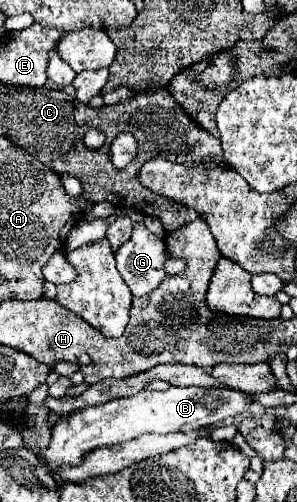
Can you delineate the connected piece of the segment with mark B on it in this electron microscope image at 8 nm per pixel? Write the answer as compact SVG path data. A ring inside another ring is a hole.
M169 386L165 392L139 392L135 396L129 398L121 398L121 400L111 400L107 404L101 406L93 406L93 408L85 408L85 410L77 410L73 412L73 416L63 422L59 420L53 428L51 434L51 442L49 448L39 450L37 454L41 454L41 458L47 464L49 472L55 472L61 468L61 464L81 464L83 456L89 454L95 448L101 446L109 446L109 444L119 444L119 442L127 442L133 440L141 434L169 434L169 432L193 432L199 428L209 428L209 426L217 426L219 422L223 422L225 418L243 414L251 404L251 394L241 392L241 390L231 390L231 388L179 388L179 386Z

